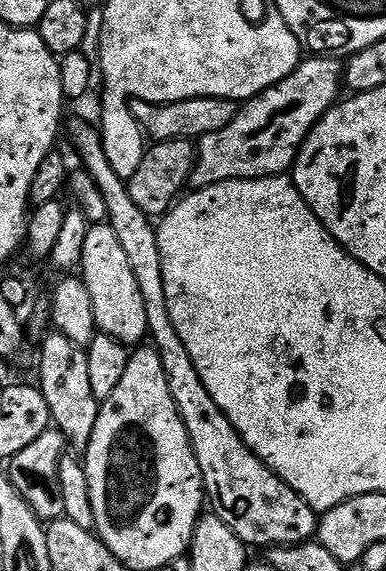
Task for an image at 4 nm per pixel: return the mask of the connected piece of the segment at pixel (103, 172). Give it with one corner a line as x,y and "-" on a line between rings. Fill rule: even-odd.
69,120
66,125
66,137
72,140
76,153
80,156
79,164
94,179
98,191
102,191
102,199
106,199
108,219
106,224
118,235
122,247
126,251
126,259
134,270
134,279
138,279
138,291
142,291
142,303
146,306
146,323
151,344
162,359
162,371
166,371
166,387
170,387
170,396
174,399
174,407
178,407
178,415
186,427
186,435
190,435
190,447
194,451
194,459
198,459
198,467
204,480
204,496
211,512
216,514
238,539
249,547
264,545
303,545
313,540
316,535
318,514
310,508
306,499
302,499
286,482
278,479
246,447
244,440
234,431
230,419
210,399
210,391
206,391
206,383
202,383
202,375
194,367
190,353
186,351
186,343
178,336
174,327
174,319
170,319
170,307
166,303
166,283
162,279
162,251
158,247
157,226
153,218
143,213
142,209
130,197
127,184
114,175
106,160
106,151
100,138
100,130
88,121

